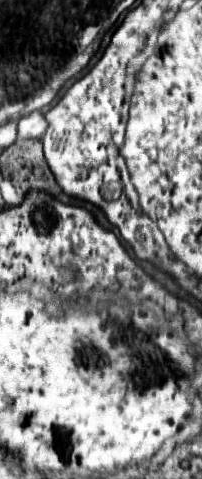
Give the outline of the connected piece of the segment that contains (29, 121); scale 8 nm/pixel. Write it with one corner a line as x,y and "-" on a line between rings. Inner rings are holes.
39,110
19,120
19,138
41,138
45,130
47,130
47,120

